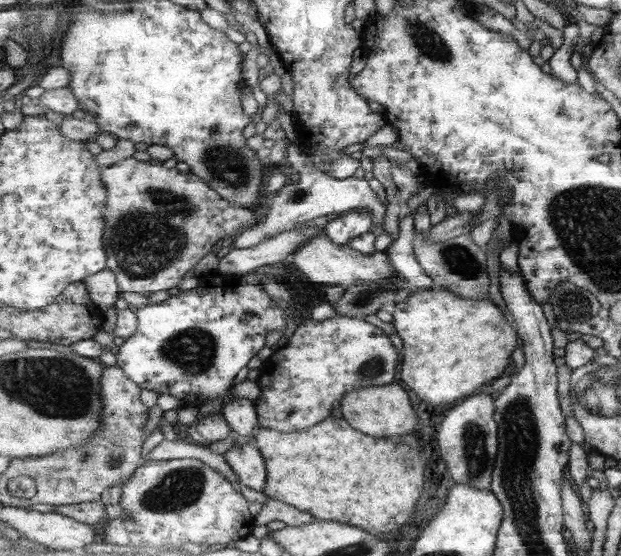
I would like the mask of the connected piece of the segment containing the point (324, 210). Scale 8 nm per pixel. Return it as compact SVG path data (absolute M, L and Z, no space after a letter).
M287 142L287 159L291 165L299 171L298 182L294 185L286 183L273 198L273 204L267 210L267 214L261 222L255 224L253 228L247 229L237 237L234 237L229 242L232 243L235 249L246 249L257 246L261 241L267 239L267 236L275 236L277 234L293 229L307 220L319 218L319 216L329 216L329 214L346 213L355 208L370 209L373 214L373 223L379 222L386 218L387 206L379 202L377 192L369 186L369 182L362 178L351 177L345 180L333 178L327 172L319 170L313 164L313 158L308 156L299 145L293 142Z

